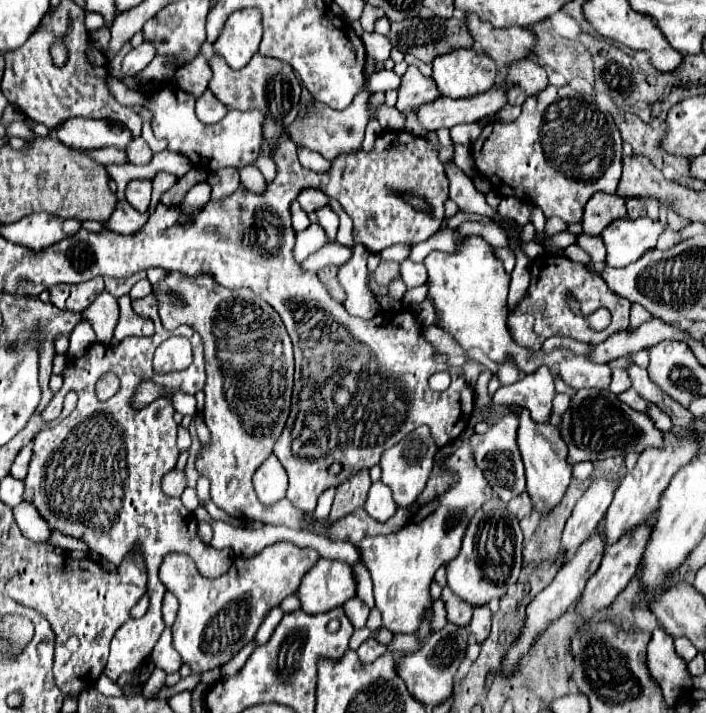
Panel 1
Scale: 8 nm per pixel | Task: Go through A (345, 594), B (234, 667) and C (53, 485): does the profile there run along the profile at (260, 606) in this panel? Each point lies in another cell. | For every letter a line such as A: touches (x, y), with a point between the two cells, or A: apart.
A: touches (305, 574)
B: touches (238, 653)
C: touches (193, 563)

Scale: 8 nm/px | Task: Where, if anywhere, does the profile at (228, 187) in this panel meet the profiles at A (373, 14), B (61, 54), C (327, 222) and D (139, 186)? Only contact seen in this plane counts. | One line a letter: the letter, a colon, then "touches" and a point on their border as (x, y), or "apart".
A: apart
B: apart
C: apart
D: apart

